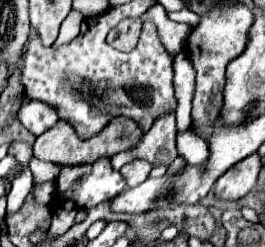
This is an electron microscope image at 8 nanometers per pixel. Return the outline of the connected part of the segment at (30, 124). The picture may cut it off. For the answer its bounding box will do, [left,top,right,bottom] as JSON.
[17,102,57,136]

